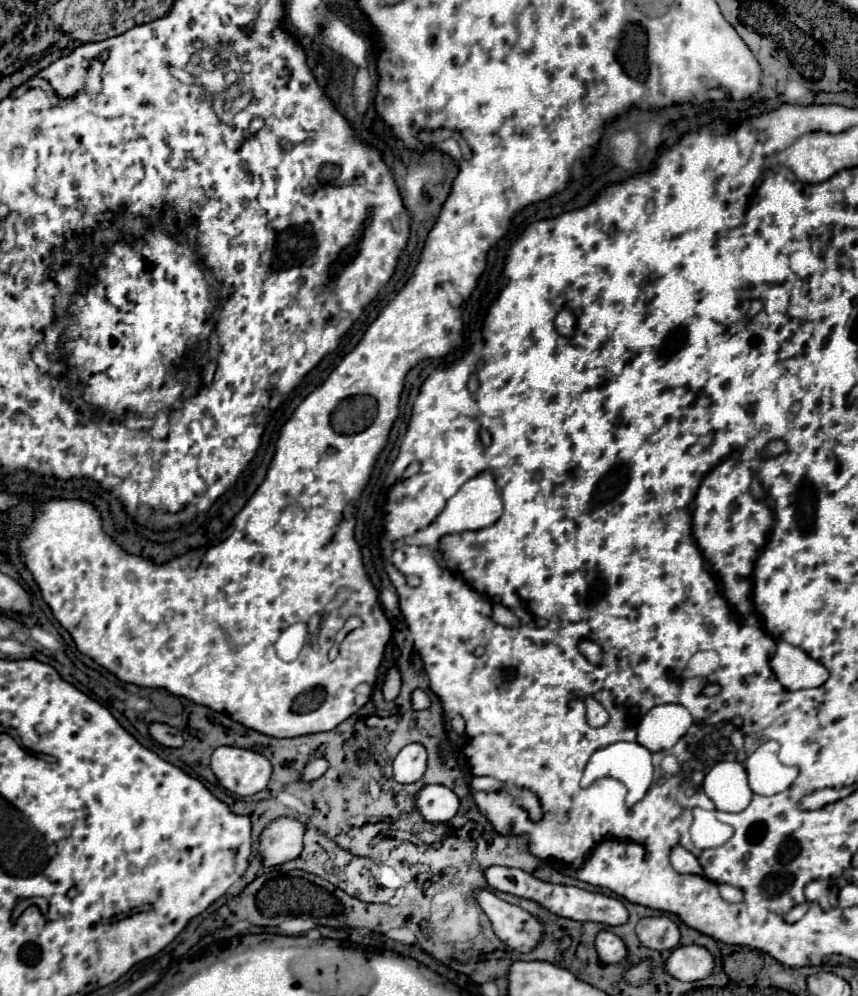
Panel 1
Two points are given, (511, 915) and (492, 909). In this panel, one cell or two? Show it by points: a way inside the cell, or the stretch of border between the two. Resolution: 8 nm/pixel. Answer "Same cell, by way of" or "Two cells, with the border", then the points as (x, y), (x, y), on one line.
Same cell, by way of (501, 915)

